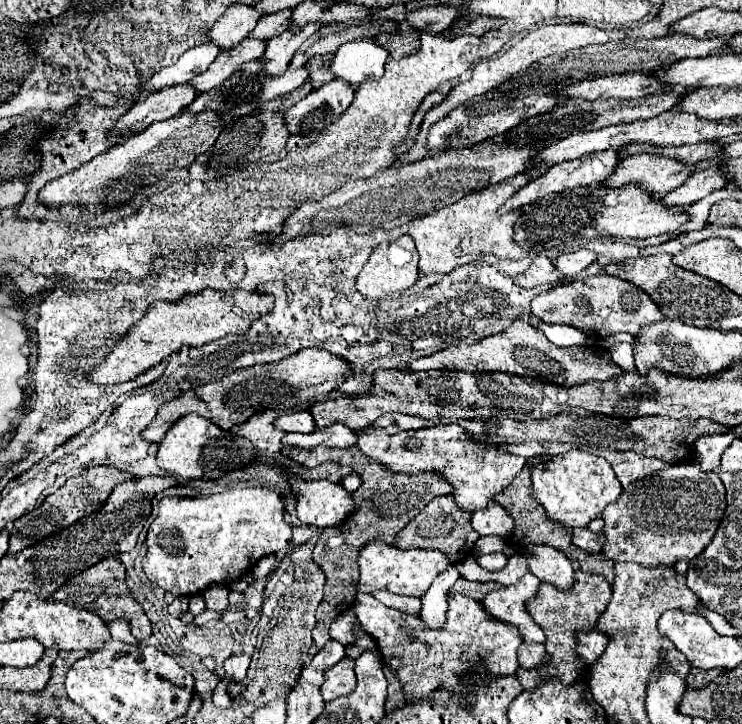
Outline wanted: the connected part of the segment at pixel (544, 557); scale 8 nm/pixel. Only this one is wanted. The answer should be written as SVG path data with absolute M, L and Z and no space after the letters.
M530 546L524 550L528 568L542 582L556 586L558 590L570 590L574 586L574 570L570 560L552 546Z

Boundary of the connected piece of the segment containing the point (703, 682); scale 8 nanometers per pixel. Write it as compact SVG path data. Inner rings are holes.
M692 668L690 674L688 674L686 684L688 684L690 688L704 688L704 686L708 686L714 678L718 678L722 672L724 672L722 668L714 668L714 670L696 670L696 668Z

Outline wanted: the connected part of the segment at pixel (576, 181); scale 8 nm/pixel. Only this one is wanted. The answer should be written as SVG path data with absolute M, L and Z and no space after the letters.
M606 150L606 152L586 154L584 158L578 158L578 160L574 160L574 162L556 164L556 166L552 166L548 172L544 172L542 176L534 178L532 182L528 182L524 188L520 188L520 190L512 196L512 200L506 202L506 204L500 208L500 212L506 214L506 212L514 210L514 208L518 210L518 208L522 208L522 206L526 206L526 204L536 202L538 198L542 198L542 196L546 196L546 194L552 194L552 192L564 192L564 190L572 190L572 188L578 188L578 186L590 186L590 184L594 184L594 182L604 182L604 178L608 178L608 176L612 174L612 170L614 170L614 166L618 164L618 160L620 160L618 150Z

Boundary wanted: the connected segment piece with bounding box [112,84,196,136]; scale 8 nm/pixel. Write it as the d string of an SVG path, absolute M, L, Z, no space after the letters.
M190 84L170 86L166 90L140 96L140 100L116 122L116 130L112 134L120 136L132 136L140 130L146 130L152 122L168 120L182 112L196 96L196 90L192 90Z

